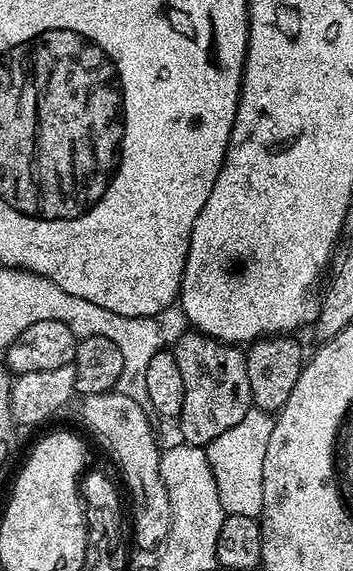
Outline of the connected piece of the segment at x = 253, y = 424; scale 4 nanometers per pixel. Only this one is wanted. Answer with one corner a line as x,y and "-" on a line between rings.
252,406
236,427
205,447
210,467
216,479
219,500
226,514
246,515
258,518
264,505
264,461
265,450
275,426
274,416

